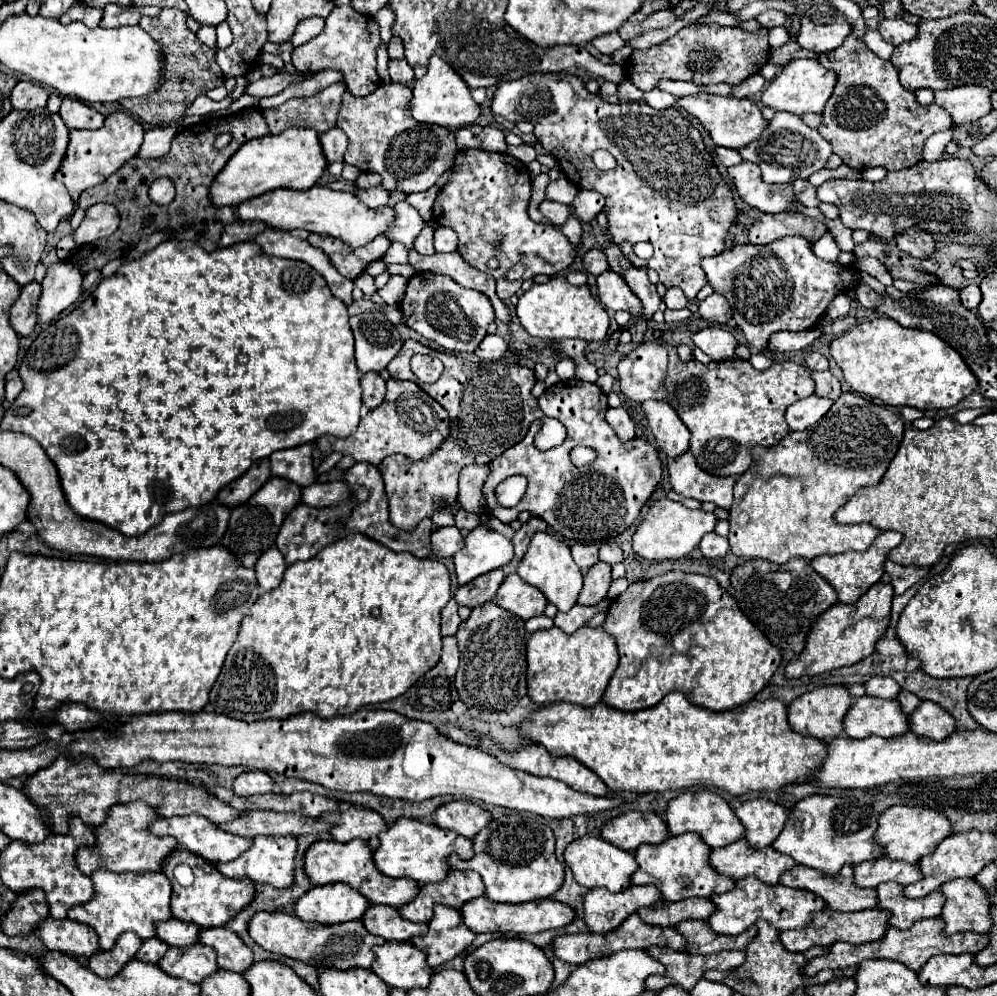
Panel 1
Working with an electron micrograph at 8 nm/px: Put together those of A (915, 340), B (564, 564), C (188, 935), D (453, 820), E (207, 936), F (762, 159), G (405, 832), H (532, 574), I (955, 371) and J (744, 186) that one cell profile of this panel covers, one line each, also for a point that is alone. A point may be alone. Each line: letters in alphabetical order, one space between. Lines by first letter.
A I
B H
C
D
E
F
G
J

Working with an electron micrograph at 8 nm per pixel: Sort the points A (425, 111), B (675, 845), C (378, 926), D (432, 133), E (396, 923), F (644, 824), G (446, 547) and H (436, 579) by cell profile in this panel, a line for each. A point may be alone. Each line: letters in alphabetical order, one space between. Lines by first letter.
A
B
C E
D
F
G
H

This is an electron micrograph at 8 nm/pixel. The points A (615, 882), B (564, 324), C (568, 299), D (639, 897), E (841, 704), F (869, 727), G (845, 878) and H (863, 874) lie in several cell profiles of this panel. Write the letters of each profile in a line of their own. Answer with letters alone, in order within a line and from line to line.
A
B C
D
E
F
G
H

